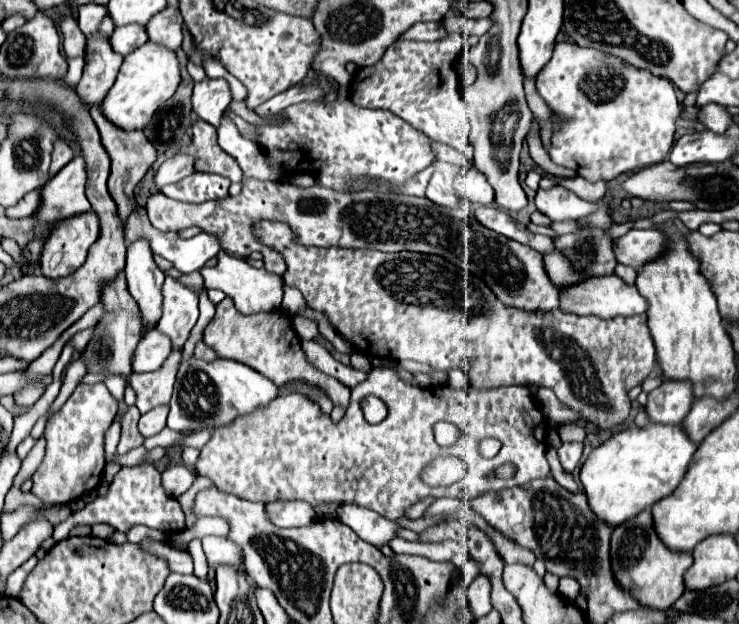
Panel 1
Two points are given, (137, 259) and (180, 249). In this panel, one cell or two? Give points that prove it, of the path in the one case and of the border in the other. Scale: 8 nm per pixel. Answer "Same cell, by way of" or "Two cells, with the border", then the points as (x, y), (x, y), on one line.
Two cells, with the border (127, 246), (130, 246), (132, 242), (136, 242), (137, 237), (147, 237), (147, 239), (150, 241), (152, 250), (154, 251), (155, 255)

